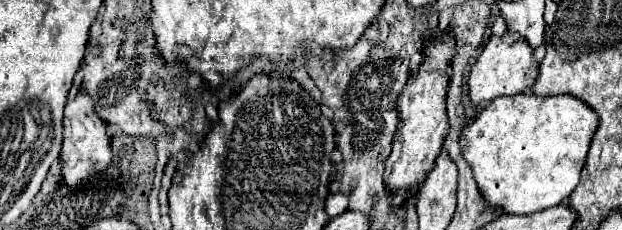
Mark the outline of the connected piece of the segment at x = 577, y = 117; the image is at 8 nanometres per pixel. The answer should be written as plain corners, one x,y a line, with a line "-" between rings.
515,94
515,96
503,96
491,100
477,118
461,130
459,146
461,154
467,160
473,178
479,186
479,192
489,208
495,208
499,212
509,214
533,214
551,206
561,204
567,200
567,196
577,188
579,174
585,164
585,156
591,144
591,138
597,130
597,114
583,106
579,98
573,96
527,96
527,94

